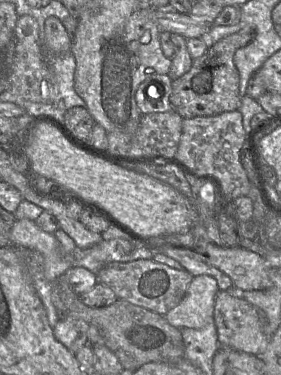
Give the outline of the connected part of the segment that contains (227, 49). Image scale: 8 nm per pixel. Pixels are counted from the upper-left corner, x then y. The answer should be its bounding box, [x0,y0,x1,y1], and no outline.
[170,28,254,119]

